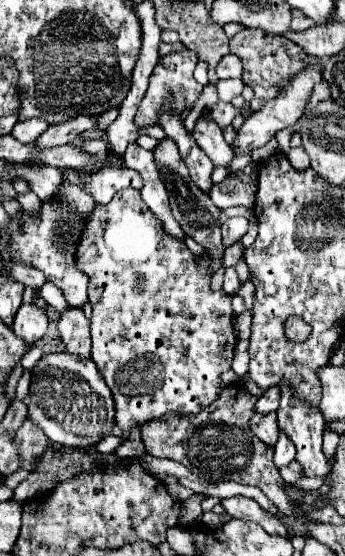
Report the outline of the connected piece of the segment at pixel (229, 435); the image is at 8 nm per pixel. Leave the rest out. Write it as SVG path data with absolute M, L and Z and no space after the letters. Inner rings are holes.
M238 381L236 385L228 385L220 391L216 401L204 407L200 413L180 415L166 413L160 419L152 419L142 425L142 441L146 453L178 461L186 465L194 475L204 481L236 481L244 485L254 485L264 491L264 495L276 505L276 509L284 515L282 525L288 533L296 533L308 537L308 523L314 523L306 515L298 515L300 505L288 497L288 487L278 467L272 463L272 447L258 441L254 433L250 433L250 417L254 415L256 397ZM292 519L292 521L288 521Z

